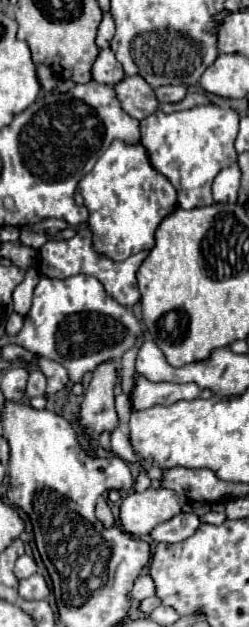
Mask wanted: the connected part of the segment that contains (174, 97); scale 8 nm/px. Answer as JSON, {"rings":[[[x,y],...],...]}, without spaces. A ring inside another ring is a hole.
{"rings":[[[164,86],[156,88],[156,98],[160,102],[180,102],[188,94],[188,88],[184,86]]]}

